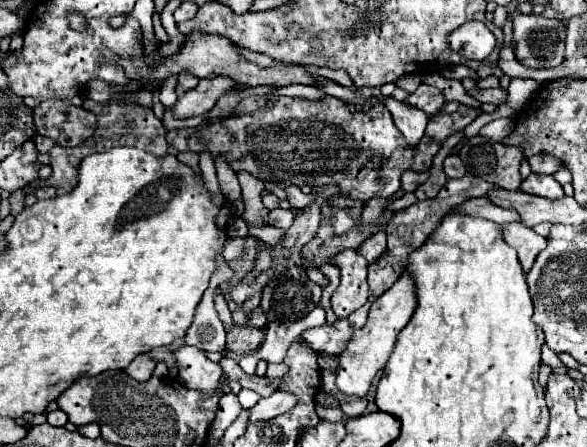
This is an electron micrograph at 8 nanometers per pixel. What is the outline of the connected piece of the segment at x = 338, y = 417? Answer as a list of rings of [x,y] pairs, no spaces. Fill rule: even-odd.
[[[318,395],[318,397],[316,397],[316,411],[318,411],[318,415],[320,415],[322,419],[326,419],[326,421],[342,421],[342,417],[344,417],[342,409],[320,409],[320,407],[318,407],[320,401],[322,401],[322,397]]]

